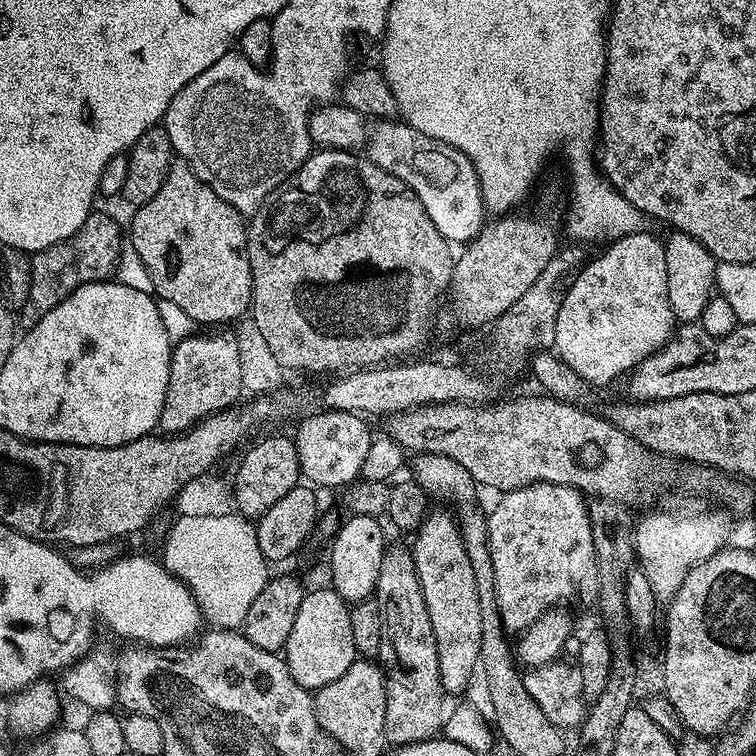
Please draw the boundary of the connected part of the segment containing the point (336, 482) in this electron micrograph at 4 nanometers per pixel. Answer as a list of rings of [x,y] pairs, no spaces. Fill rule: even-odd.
[[[319,411],[306,417],[294,431],[300,475],[309,485],[320,490],[343,489],[360,476],[362,462],[366,462],[374,432],[373,429],[368,429],[369,421],[363,415],[354,412]]]

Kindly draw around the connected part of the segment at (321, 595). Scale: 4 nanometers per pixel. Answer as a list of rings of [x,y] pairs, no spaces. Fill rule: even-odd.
[[[330,586],[305,591],[302,606],[294,617],[290,638],[284,643],[282,655],[290,674],[298,686],[315,690],[342,678],[346,670],[358,659],[354,634],[350,627],[350,604]]]

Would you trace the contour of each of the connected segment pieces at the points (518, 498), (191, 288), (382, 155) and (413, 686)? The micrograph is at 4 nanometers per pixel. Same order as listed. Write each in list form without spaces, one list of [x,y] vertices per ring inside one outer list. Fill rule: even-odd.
[[[526,484],[505,492],[487,513],[490,562],[494,566],[494,594],[505,632],[520,634],[536,619],[563,605],[563,600],[581,596],[588,600],[597,595],[600,575],[596,569],[594,538],[585,493],[569,484]]]
[[[177,159],[172,165],[170,174],[166,174],[166,182],[162,182],[162,190],[158,190],[158,194],[154,194],[154,198],[150,198],[150,202],[139,205],[135,209],[136,212],[132,216],[132,235],[130,241],[142,262],[145,263],[146,270],[149,271],[150,278],[153,280],[153,293],[159,299],[166,302],[174,302],[175,305],[183,309],[186,314],[195,321],[197,325],[216,324],[212,326],[224,326],[227,320],[236,320],[240,315],[247,313],[252,307],[252,275],[250,274],[250,258],[248,257],[248,242],[250,232],[244,229],[246,224],[245,217],[240,215],[238,210],[234,210],[234,206],[230,206],[230,202],[226,202],[222,198],[218,198],[218,194],[214,194],[214,190],[210,190],[210,186],[206,186],[206,182],[202,182],[198,178],[198,174],[194,174],[194,170],[187,162]]]
[[[389,118],[371,125],[366,141],[367,152],[371,163],[394,174],[394,178],[402,178],[402,182],[414,190],[418,202],[426,206],[430,222],[434,222],[453,245],[467,245],[484,227],[486,209],[478,174],[462,150],[414,130],[403,119]]]
[[[389,547],[387,551],[385,551],[384,561],[382,562],[382,574],[378,574],[374,599],[378,602],[378,610],[382,610],[382,646],[380,647],[378,663],[380,667],[384,669],[384,681],[386,682],[386,738],[388,739],[388,744],[399,746],[402,744],[417,744],[423,740],[433,739],[433,737],[441,731],[442,725],[446,719],[446,707],[444,708],[446,693],[442,686],[442,678],[438,674],[438,646],[434,642],[434,630],[430,626],[430,614],[426,614],[426,598],[422,598],[422,586],[416,577],[412,554],[407,547]]]

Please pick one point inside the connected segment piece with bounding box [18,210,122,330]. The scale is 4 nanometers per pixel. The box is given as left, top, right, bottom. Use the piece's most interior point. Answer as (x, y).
(92, 254)

